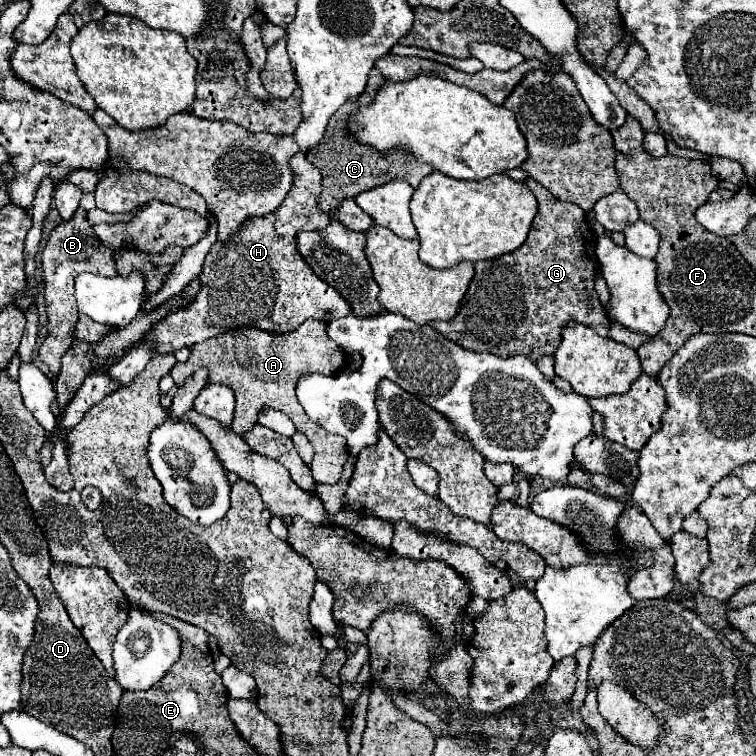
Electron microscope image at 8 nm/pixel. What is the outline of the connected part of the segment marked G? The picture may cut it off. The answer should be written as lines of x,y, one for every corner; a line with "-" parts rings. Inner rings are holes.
531,177
525,179
525,185
533,191
539,203
539,215
531,225
527,241
513,253
501,255
491,261
475,263
473,281
459,305
457,315
447,323
433,321
431,325
435,331
441,331
443,337
451,339
467,351
495,353
501,357
525,355
531,361
539,361
543,355
553,355
561,341
561,327
571,319
589,325
595,333
605,337
609,329
609,317
607,313
603,317
603,305
599,303
599,297
595,293
595,277
599,271
599,263
595,255
595,231
591,231
585,211
573,203
563,203

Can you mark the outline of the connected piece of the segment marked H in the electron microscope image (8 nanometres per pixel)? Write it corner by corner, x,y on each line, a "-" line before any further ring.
301,151
291,159
291,167
297,179
281,207
261,219
249,219
229,243
215,243
201,271
203,287
197,299
189,307
167,315
145,335
145,339
155,341
153,349
157,353
175,353
181,347
191,347
229,329
255,327
281,335
293,331
305,317
329,323
331,319
353,313
349,301
321,281
305,261
301,261
295,247
297,231
327,227
329,215
317,211
321,171
317,171

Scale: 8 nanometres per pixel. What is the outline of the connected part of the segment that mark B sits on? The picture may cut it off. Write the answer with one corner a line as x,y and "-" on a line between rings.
77,209
69,221
63,221
59,227
51,231
51,237
43,249
43,285
45,285
45,303
47,303
47,337
39,347
39,359
45,363
49,375
57,377
61,369
61,357
67,347
73,343
75,325
79,319
75,295
73,295
73,279
87,271
87,273
101,273
105,277
115,277
117,265
113,253
97,239
93,227
87,223
85,209

